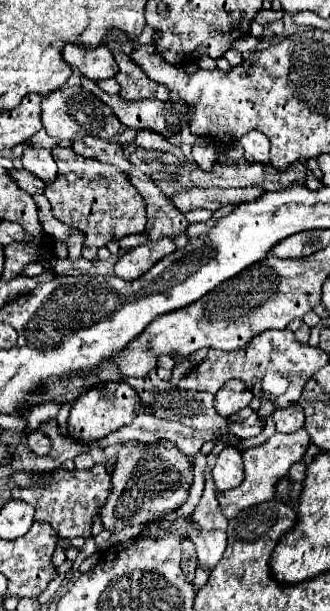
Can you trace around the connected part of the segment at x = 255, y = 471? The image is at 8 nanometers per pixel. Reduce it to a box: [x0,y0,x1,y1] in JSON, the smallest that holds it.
[217,426,311,520]

